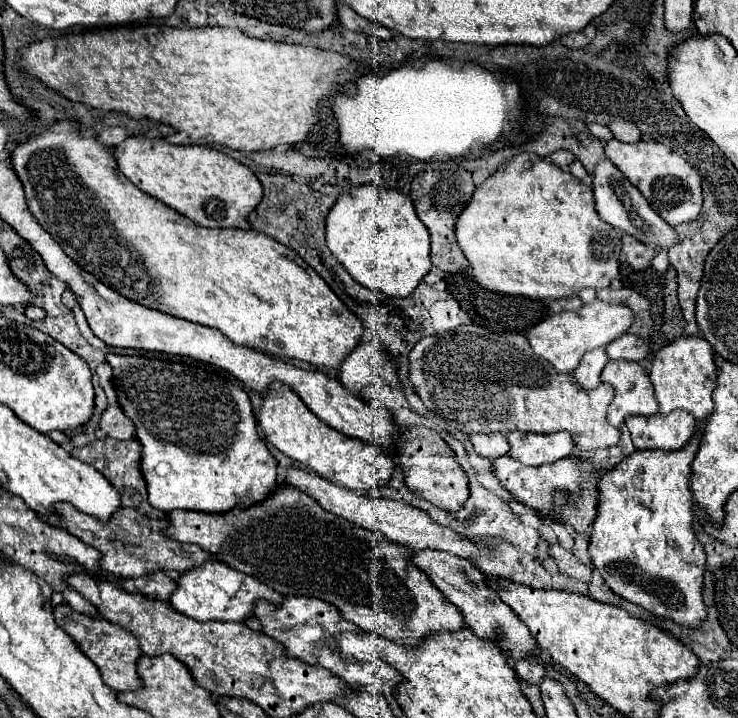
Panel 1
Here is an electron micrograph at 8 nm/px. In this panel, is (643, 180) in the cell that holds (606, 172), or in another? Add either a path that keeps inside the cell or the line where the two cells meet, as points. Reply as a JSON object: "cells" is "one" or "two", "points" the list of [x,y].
{"cells":"two","points":[[604,158],[609,158],[627,176],[627,179],[641,191],[649,205],[657,212],[657,215],[662,217],[671,227],[675,228]]}

